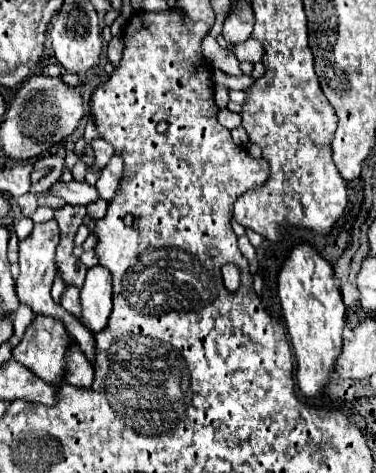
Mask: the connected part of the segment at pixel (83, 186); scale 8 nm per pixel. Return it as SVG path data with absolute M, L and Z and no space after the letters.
M58 181L54 187L52 187L52 193L62 197L68 205L90 205L94 201L100 199L96 187L88 185L86 181L68 181L68 183L62 183Z

